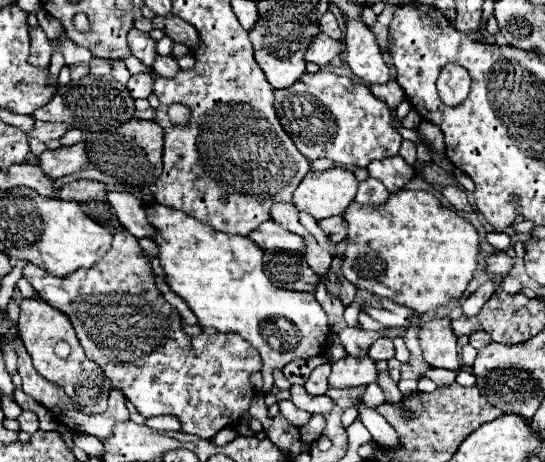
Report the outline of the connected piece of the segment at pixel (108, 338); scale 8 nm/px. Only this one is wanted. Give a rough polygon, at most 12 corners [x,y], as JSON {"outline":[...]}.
{"outline":[[137,238],[91,268],[21,272],[141,416],[211,440],[259,352],[189,338]]}

